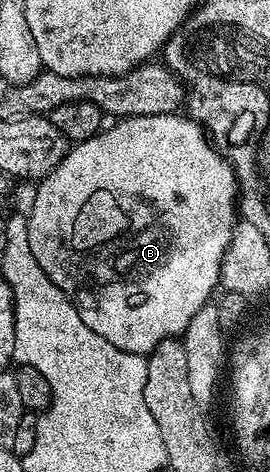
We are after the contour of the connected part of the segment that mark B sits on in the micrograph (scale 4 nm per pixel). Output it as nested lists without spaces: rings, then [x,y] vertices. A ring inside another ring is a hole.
[[[186,114],[128,115],[112,123],[115,123],[112,127],[111,124],[104,126],[93,137],[74,144],[68,150],[67,156],[36,186],[38,189],[27,215],[30,249],[42,270],[45,267],[83,267],[83,279],[91,275],[91,283],[99,283],[99,303],[95,303],[95,311],[83,311],[80,315],[81,321],[85,321],[85,325],[89,325],[93,333],[105,337],[109,345],[117,345],[117,349],[146,357],[161,341],[182,336],[189,321],[197,317],[197,309],[212,302],[220,286],[221,261],[225,257],[225,249],[229,245],[231,234],[235,232],[237,222],[235,170],[216,151],[207,132]]]

